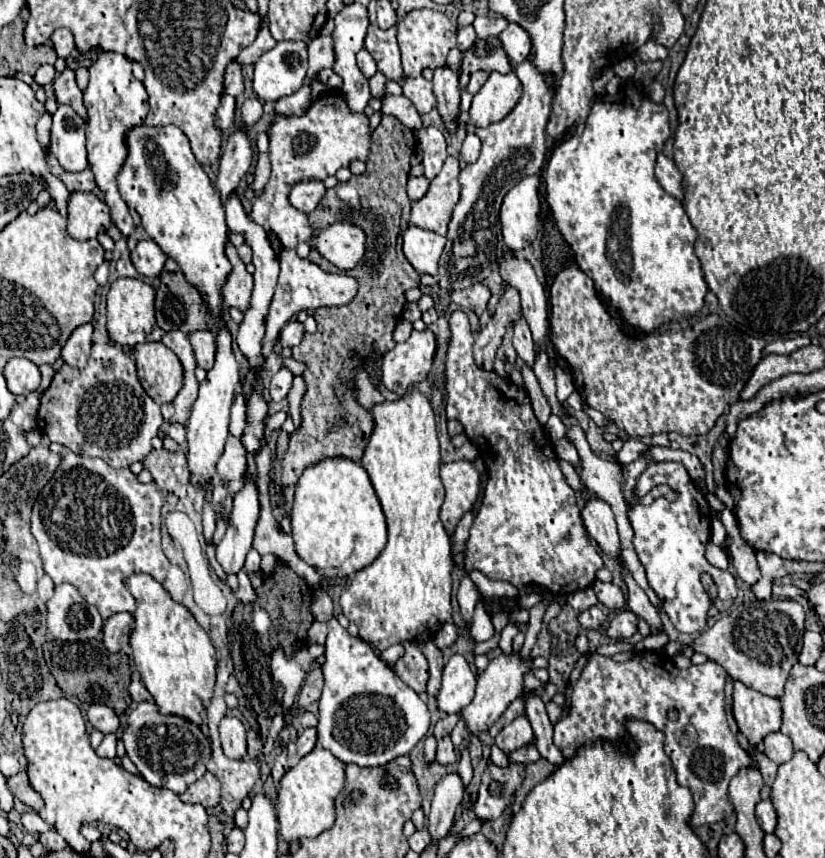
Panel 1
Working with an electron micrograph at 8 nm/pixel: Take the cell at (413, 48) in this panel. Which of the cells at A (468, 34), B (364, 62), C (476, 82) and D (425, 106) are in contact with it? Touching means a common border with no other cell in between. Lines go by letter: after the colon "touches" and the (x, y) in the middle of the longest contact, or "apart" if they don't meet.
A: touches (456, 36)
B: apart
C: apart
D: touches (412, 77)

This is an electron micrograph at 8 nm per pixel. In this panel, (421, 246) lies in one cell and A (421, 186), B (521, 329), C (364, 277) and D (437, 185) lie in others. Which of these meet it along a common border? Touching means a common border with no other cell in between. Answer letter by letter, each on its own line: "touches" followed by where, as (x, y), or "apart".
A: apart
B: apart
C: touches (405, 255)
D: touches (428, 229)

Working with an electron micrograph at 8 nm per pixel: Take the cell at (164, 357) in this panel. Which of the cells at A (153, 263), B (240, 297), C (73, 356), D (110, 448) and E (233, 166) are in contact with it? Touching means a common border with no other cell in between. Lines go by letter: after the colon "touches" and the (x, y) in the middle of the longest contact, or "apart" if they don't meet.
A: apart
B: apart
C: apart
D: touches (140, 382)
E: apart

